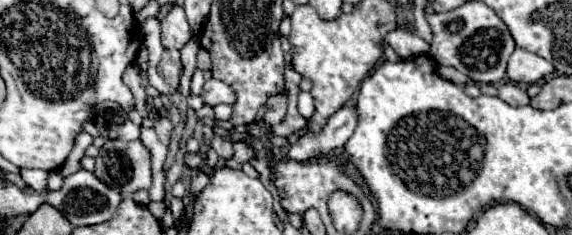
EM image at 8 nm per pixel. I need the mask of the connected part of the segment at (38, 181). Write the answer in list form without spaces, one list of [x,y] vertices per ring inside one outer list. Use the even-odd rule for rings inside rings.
[[[21,169],[21,177],[27,183],[27,187],[35,189],[35,191],[43,191],[45,189],[45,179],[49,173],[45,173],[43,169]]]

